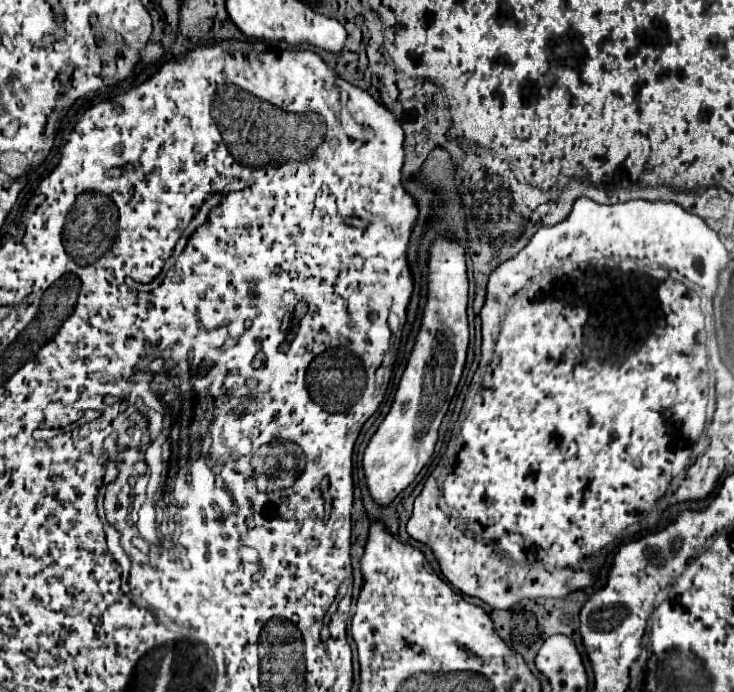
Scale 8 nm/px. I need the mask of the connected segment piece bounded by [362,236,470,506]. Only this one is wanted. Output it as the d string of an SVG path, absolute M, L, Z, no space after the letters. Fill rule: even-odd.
M452 236L438 238L432 246L428 268L430 296L422 316L422 328L394 396L394 404L378 432L372 436L362 460L366 486L378 506L390 506L394 498L404 492L410 482L414 482L414 478L432 458L442 418L448 412L450 400L456 394L456 386L466 364L470 340L466 316L468 278L464 248Z

